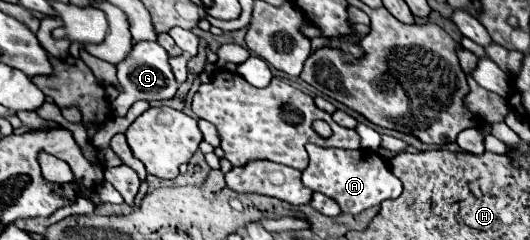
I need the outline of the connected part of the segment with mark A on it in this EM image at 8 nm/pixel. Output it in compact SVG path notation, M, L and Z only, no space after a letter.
M306 147L310 155L310 165L302 171L302 183L318 193L332 197L342 213L360 215L362 211L380 205L386 199L396 199L402 195L402 181L392 175L392 169L384 157L376 151L352 151L352 149L338 149L338 147Z

